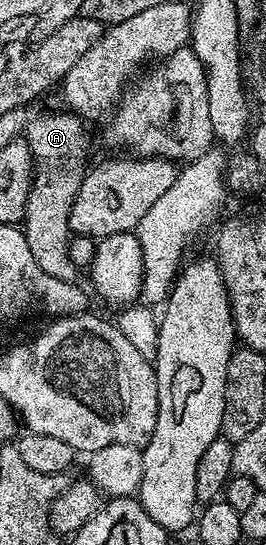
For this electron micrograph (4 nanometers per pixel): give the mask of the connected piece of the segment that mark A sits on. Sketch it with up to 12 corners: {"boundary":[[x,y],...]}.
{"boundary":[[71,111],[27,120],[35,157],[23,233],[40,269],[74,281],[70,215],[90,139]]}

